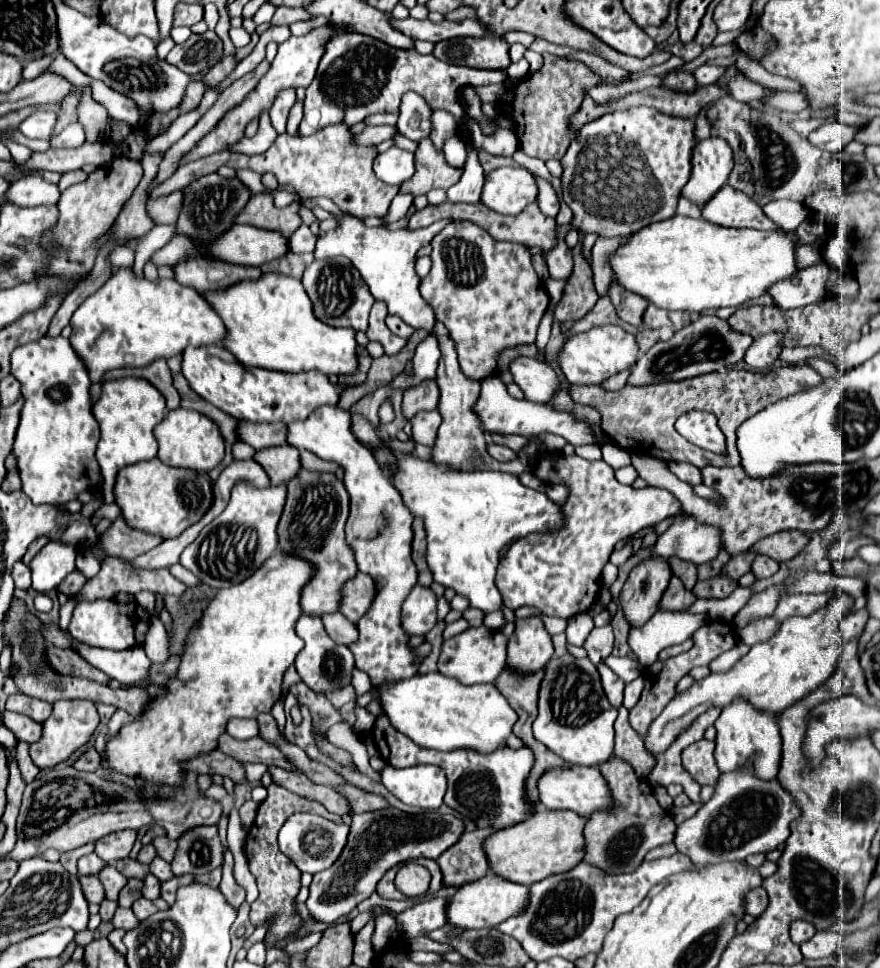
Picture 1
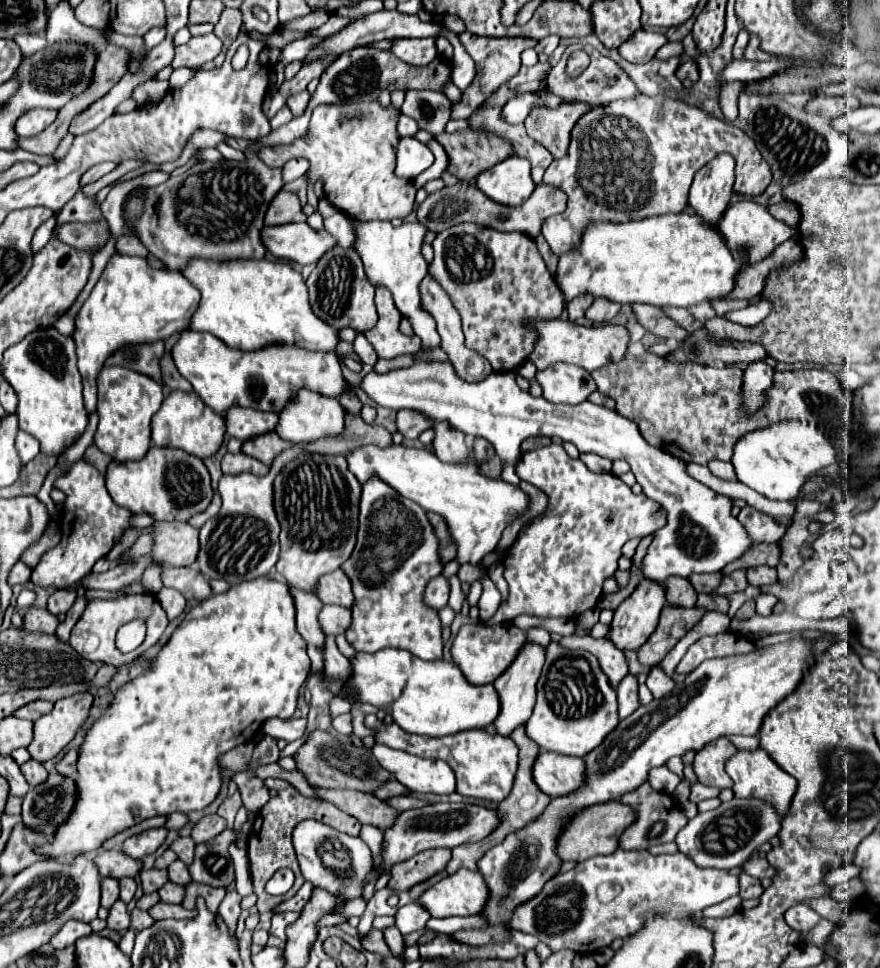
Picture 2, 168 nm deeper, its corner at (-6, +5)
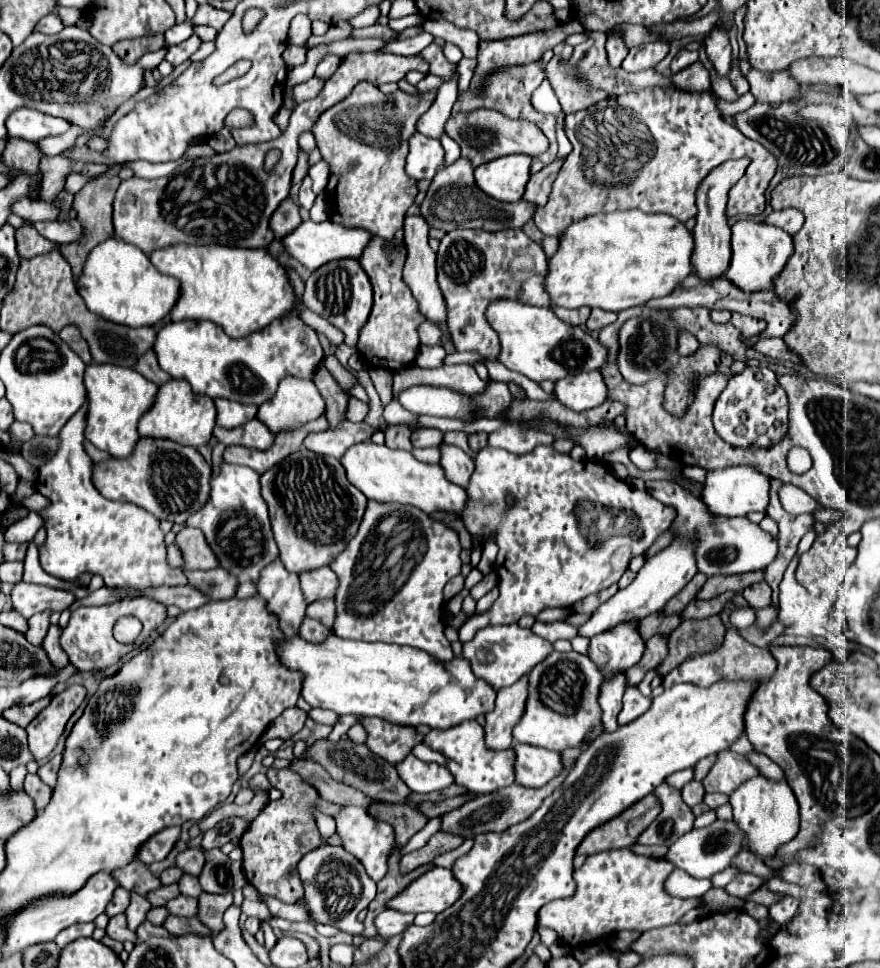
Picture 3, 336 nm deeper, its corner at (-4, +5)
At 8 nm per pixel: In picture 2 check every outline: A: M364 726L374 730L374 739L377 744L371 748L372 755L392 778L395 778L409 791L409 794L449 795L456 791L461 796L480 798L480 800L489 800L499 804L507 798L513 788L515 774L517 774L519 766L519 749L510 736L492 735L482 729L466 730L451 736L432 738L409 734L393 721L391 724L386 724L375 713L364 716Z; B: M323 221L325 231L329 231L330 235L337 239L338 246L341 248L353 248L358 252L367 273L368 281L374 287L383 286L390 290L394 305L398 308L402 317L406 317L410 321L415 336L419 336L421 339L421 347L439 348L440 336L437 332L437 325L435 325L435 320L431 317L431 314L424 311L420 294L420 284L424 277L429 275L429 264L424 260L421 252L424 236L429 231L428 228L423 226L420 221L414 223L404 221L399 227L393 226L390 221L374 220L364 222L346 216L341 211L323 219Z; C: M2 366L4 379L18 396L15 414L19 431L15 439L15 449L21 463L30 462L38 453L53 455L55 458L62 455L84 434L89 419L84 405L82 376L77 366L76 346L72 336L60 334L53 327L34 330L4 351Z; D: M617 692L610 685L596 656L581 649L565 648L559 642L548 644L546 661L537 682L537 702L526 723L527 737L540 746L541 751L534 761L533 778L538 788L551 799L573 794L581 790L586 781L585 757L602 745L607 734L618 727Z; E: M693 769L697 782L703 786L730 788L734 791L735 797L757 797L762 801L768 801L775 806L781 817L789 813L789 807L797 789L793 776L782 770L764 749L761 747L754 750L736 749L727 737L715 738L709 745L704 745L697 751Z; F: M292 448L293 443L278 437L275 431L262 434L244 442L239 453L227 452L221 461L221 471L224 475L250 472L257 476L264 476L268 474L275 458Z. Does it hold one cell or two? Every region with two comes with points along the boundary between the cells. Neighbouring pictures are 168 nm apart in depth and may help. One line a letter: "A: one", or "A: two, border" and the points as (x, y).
A: two, border (377, 744), (381, 743), (422, 757), (443, 760), (454, 774), (455, 790)
B: two, border (347, 216), (353, 230), (353, 247)
C: two, border (19, 430), (21, 429), (28, 433), (38, 443), (40, 452)
D: two, border (541, 751), (556, 751), (565, 755), (576, 755), (584, 758)
E: two, border (737, 749), (724, 763), (724, 771), (732, 781), (731, 789)
F: two, border (240, 451), (255, 457), (269, 467)

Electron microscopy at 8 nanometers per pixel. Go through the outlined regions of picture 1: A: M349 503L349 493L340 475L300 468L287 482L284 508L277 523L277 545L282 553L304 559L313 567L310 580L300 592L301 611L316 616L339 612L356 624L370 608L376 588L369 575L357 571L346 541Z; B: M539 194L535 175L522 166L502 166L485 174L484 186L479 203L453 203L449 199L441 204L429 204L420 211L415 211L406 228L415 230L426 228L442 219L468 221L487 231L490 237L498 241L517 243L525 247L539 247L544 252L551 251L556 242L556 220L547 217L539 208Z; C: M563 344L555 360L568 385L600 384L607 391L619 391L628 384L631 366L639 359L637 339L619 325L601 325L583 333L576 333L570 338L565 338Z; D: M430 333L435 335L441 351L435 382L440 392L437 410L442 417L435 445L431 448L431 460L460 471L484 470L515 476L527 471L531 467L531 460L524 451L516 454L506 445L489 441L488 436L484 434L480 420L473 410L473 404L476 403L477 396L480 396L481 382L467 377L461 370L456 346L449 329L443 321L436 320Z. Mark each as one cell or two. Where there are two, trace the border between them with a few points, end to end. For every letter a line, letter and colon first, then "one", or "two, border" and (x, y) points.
A: two, border (358, 572), (339, 588), (339, 611)
B: two, border (536, 200), (534, 199), (520, 212), (513, 215), (501, 214), (480, 202)
C: two, border (630, 367), (628, 366), (606, 378), (600, 384)
D: two, border (488, 440), (486, 450), (496, 460), (510, 460), (517, 454)

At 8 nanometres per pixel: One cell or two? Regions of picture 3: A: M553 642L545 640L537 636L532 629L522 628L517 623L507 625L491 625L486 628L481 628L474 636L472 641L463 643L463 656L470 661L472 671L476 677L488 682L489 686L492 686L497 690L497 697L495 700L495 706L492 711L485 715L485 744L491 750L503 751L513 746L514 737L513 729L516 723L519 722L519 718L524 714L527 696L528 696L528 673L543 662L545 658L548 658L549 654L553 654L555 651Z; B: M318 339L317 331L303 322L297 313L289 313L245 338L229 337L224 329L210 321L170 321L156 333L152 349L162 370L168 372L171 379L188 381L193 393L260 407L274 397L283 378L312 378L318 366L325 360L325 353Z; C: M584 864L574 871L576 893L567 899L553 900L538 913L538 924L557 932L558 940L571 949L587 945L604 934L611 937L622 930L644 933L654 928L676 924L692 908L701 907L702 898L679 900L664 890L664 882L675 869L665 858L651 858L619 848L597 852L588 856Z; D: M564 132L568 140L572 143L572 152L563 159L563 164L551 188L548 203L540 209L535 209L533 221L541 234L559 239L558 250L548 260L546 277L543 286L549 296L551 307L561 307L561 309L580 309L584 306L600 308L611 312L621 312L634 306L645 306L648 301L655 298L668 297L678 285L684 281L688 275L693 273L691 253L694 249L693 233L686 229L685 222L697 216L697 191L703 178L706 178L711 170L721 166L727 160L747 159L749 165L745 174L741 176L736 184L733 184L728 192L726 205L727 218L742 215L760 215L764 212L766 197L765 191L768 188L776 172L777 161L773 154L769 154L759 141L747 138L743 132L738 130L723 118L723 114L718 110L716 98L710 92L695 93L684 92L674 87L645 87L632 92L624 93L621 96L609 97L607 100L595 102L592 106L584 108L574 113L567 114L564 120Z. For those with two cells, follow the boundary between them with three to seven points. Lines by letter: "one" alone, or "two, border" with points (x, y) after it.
A: two, border (526, 675), (511, 684), (497, 691)
B: one
C: one
D: two, border (683, 223), (668, 213), (646, 212), (637, 208), (615, 209), (576, 219), (559, 238)

